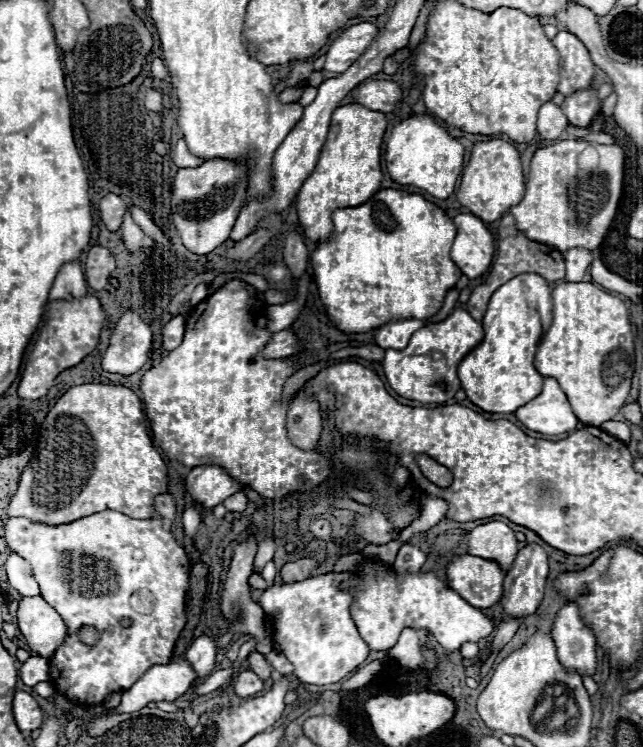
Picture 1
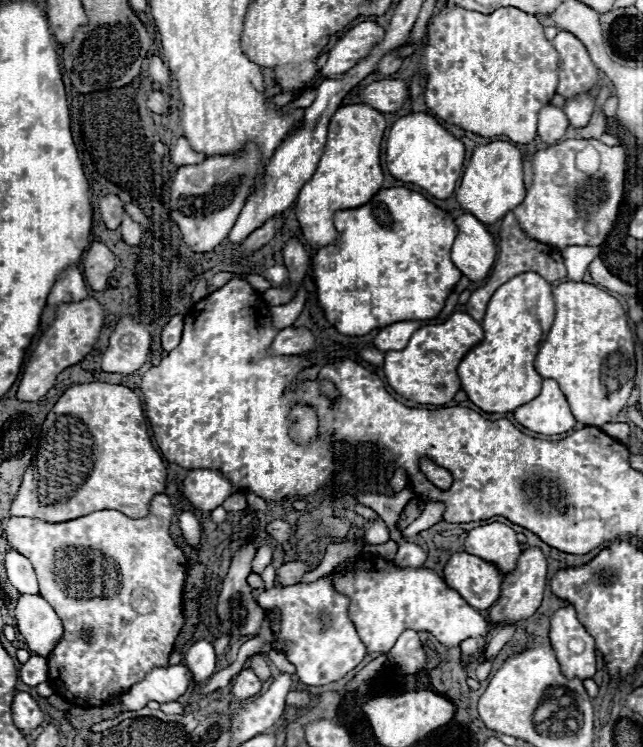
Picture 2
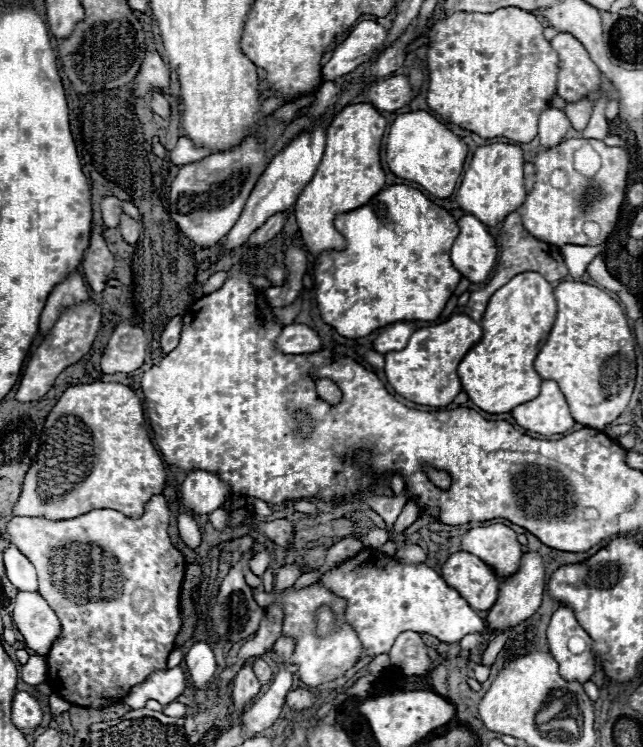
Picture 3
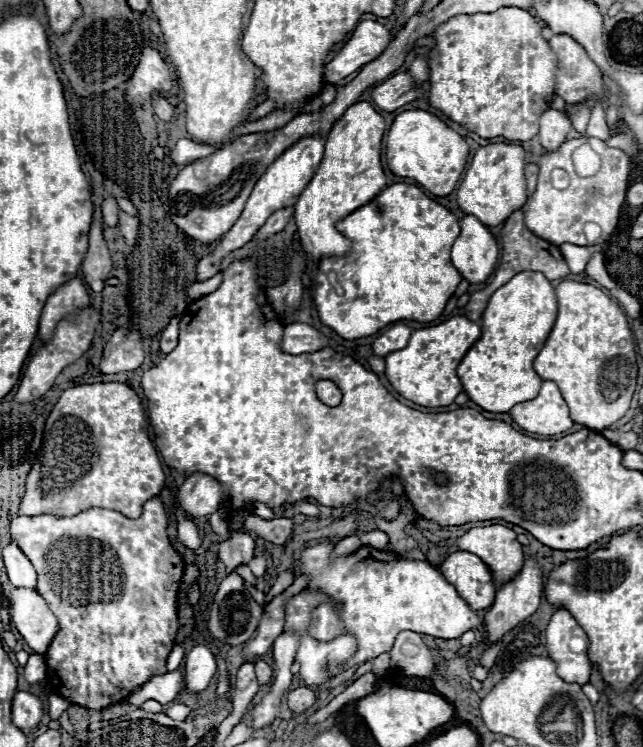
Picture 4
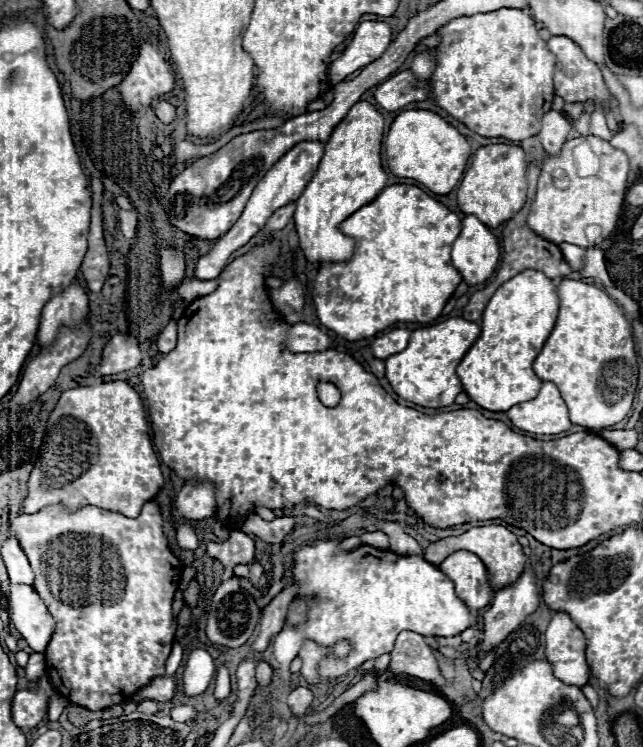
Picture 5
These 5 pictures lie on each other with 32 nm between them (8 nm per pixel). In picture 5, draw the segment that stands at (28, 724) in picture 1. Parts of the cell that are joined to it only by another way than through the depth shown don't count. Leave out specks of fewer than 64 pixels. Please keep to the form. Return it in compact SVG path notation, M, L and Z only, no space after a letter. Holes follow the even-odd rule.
M46 676L38 680L36 690L18 690L12 700L12 720L18 728L34 728L46 716L50 698L56 696L56 690Z

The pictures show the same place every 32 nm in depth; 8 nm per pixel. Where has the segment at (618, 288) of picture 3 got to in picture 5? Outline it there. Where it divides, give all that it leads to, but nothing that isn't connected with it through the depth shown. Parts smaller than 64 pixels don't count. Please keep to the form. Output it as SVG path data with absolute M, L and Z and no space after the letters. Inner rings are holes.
M590 248L588 254L586 254L586 264L584 268L580 270L582 276L586 278L594 278L598 282L602 282L606 288L612 288L614 282L610 280L608 272L606 272L606 262L604 262L604 250L596 250L596 248Z

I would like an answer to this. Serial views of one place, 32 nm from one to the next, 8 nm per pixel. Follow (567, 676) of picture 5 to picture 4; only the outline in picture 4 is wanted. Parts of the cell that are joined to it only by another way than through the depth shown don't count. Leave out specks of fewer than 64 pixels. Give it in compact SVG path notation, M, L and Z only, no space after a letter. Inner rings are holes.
M564 608L556 610L546 628L546 648L548 656L558 664L556 674L564 682L586 684L592 674L592 662L588 658L588 648L574 652L570 646L588 646L586 632L576 624L572 614Z

